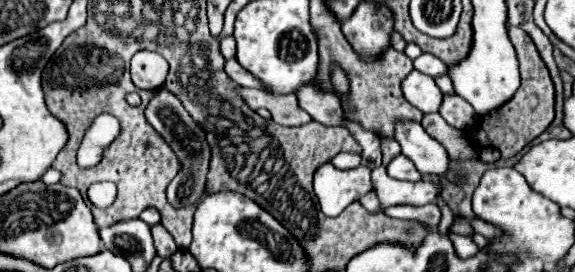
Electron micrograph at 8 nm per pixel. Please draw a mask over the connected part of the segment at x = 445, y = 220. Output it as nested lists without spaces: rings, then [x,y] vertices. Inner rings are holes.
[[[438,195],[436,203],[439,206],[442,214],[441,221],[439,223],[439,232],[441,234],[447,234],[449,227],[453,223],[454,213],[441,195]]]

